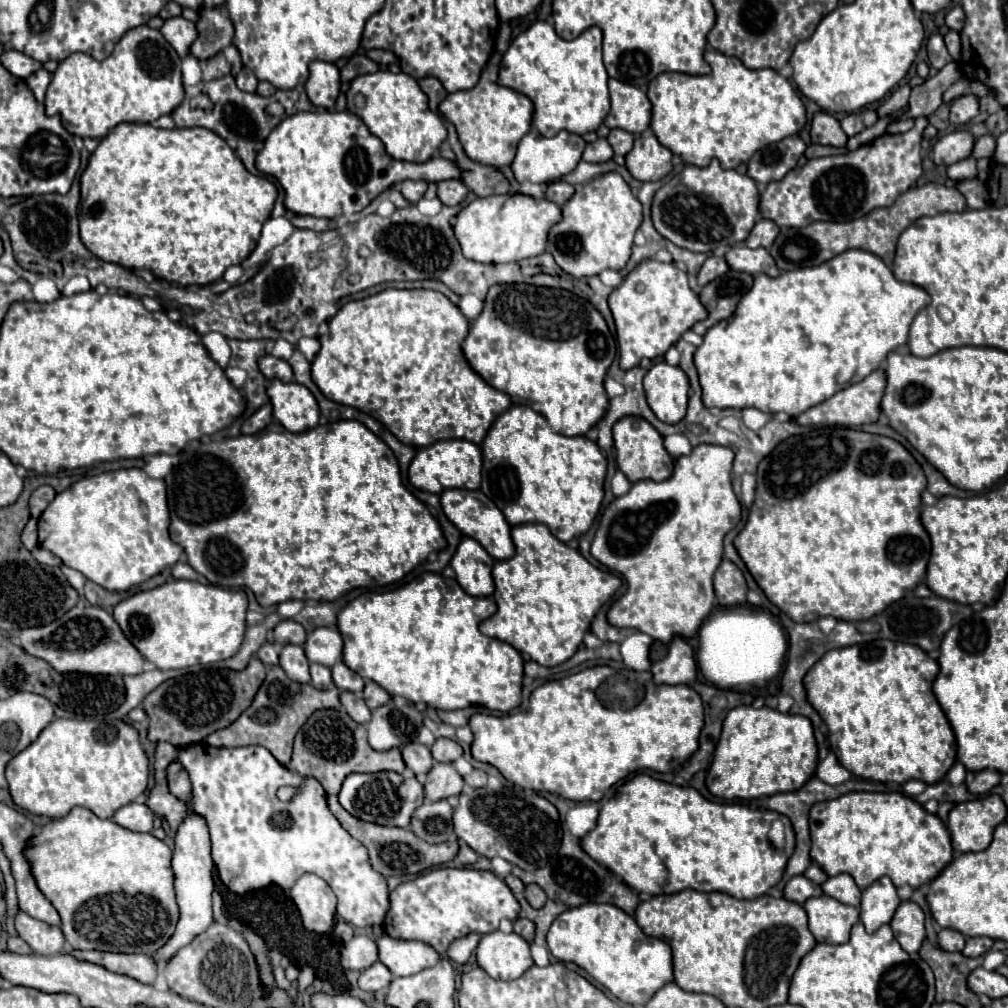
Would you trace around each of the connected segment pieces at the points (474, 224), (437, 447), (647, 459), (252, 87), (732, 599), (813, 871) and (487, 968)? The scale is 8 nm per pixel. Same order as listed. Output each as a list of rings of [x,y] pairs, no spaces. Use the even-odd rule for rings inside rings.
[[[496,194],[476,198],[468,206],[464,206],[456,216],[454,234],[456,240],[460,242],[462,254],[468,260],[482,264],[518,262],[544,252],[548,230],[560,218],[562,218],[560,206],[550,200],[544,198],[536,200],[526,194],[504,194],[504,196]]]
[[[440,440],[428,448],[418,450],[408,468],[408,480],[414,488],[440,494],[446,488],[464,488],[478,490],[480,486],[480,468],[482,468],[482,452],[480,446],[468,440]]]
[[[626,416],[626,418],[622,418],[614,424],[612,434],[614,434],[614,448],[616,448],[618,468],[624,472],[624,476],[630,482],[640,482],[640,480],[662,482],[670,476],[670,472],[674,468],[674,460],[666,452],[660,432],[652,424],[648,424],[644,418]]]
[[[242,68],[240,74],[236,76],[236,82],[238,82],[238,88],[244,90],[244,92],[256,92],[256,86],[258,86],[258,78],[254,76],[254,72],[250,72],[248,68]]]
[[[726,558],[722,560],[722,564],[714,574],[714,592],[716,592],[718,604],[722,606],[736,606],[746,602],[748,586],[746,586],[744,574],[736,568],[736,564],[732,564]]]
[[[812,862],[810,866],[808,866],[808,870],[804,872],[804,876],[806,876],[808,880],[812,880],[812,882],[816,882],[816,884],[822,884],[822,882],[824,882],[824,880],[828,878],[828,876],[826,876],[826,874],[822,872],[822,868],[820,868],[818,864],[814,864],[814,862]]]
[[[494,930],[480,938],[476,948],[478,966],[496,980],[516,980],[534,962],[530,956],[530,946],[518,934],[504,934]]]

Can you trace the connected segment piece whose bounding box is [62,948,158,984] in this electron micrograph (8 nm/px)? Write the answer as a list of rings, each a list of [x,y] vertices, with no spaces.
[[[64,950],[62,954],[70,954],[78,960],[86,960],[98,966],[104,966],[106,970],[114,974],[130,976],[144,984],[154,984],[158,968],[154,960],[146,954],[116,954],[116,952],[98,952],[98,950]]]

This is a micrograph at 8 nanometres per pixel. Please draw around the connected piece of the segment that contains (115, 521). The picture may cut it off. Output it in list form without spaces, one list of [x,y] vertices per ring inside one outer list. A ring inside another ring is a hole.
[[[122,468],[82,478],[68,490],[56,494],[56,498],[40,516],[38,546],[50,550],[66,566],[82,572],[90,582],[106,590],[128,590],[130,586],[140,584],[178,562],[182,548],[170,540],[168,524],[170,514],[166,504],[164,480],[150,478],[140,468]]]

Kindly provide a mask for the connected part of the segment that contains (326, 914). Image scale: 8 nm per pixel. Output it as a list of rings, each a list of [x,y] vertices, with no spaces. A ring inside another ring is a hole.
[[[304,874],[290,890],[290,896],[300,912],[306,930],[316,934],[326,934],[332,930],[336,914],[336,894],[320,876]]]

